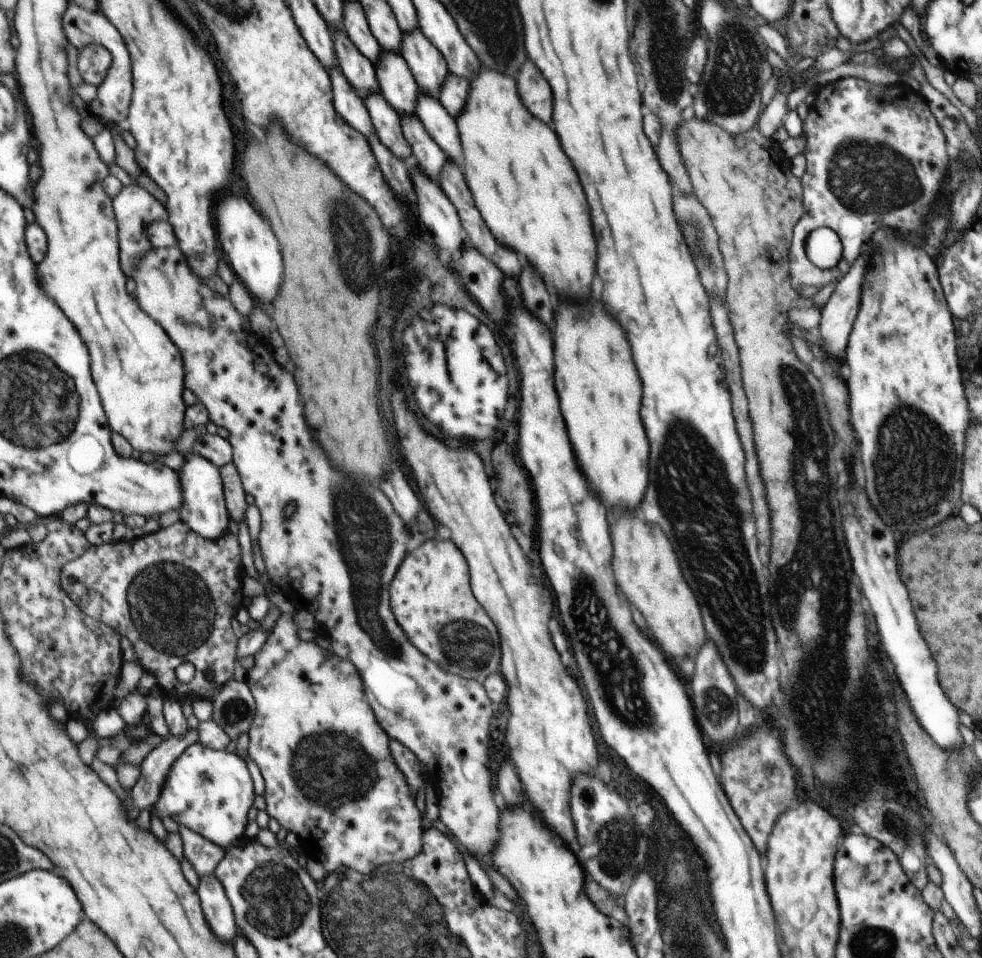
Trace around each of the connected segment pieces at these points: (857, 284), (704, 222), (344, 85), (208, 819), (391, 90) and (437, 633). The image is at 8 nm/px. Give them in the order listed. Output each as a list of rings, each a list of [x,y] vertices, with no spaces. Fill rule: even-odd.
[[[869,250],[865,252],[863,257],[859,257],[855,264],[852,265],[850,271],[843,279],[839,279],[835,288],[830,294],[825,305],[820,309],[820,319],[818,328],[816,330],[818,336],[818,343],[822,352],[831,360],[841,363],[844,358],[845,347],[847,346],[847,339],[852,329],[857,308],[859,308],[859,297],[861,296],[861,283],[865,274],[865,266],[869,258]]]
[[[681,194],[681,196],[675,196],[673,198],[673,214],[675,214],[675,220],[679,224],[679,232],[683,234],[683,240],[689,248],[689,254],[691,254],[691,260],[697,268],[697,274],[699,274],[699,280],[705,288],[705,292],[711,296],[711,298],[719,298],[723,302],[723,292],[725,292],[725,282],[727,282],[727,276],[725,276],[725,270],[723,270],[723,262],[721,262],[721,254],[719,254],[719,248],[717,248],[717,234],[715,234],[715,228],[711,224],[711,218],[709,214],[705,212],[705,208],[695,200],[693,194]]]
[[[335,65],[331,70],[331,78],[334,82],[334,103],[338,113],[356,131],[364,137],[373,133],[373,127],[366,111],[363,97],[347,82],[347,76],[341,70],[340,65]]]
[[[197,742],[174,762],[155,810],[161,818],[171,816],[179,826],[196,830],[228,851],[249,844],[245,836],[247,814],[257,797],[251,772],[243,758],[235,752],[216,751]]]
[[[381,49],[374,69],[378,91],[399,118],[414,113],[418,84],[399,51]]]
[[[427,540],[411,550],[398,567],[395,580],[390,580],[390,608],[395,608],[395,620],[410,643],[442,669],[464,679],[481,683],[497,672],[497,632],[469,590],[467,564],[455,544],[451,540]]]

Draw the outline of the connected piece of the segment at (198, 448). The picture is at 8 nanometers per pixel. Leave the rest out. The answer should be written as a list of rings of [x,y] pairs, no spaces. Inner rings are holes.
[[[205,430],[196,438],[193,450],[219,468],[234,462],[234,448],[229,438],[221,438]]]

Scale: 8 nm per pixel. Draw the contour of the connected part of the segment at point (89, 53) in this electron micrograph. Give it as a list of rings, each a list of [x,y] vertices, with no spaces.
[[[87,44],[78,50],[77,71],[84,83],[99,86],[105,80],[112,55],[99,44]]]

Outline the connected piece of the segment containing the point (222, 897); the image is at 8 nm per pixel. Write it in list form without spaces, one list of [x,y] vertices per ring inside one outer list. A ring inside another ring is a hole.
[[[215,873],[203,876],[199,896],[203,896],[203,910],[207,912],[207,920],[211,920],[211,928],[215,928],[215,934],[221,940],[233,940],[239,930],[235,922],[235,912],[221,880]]]

